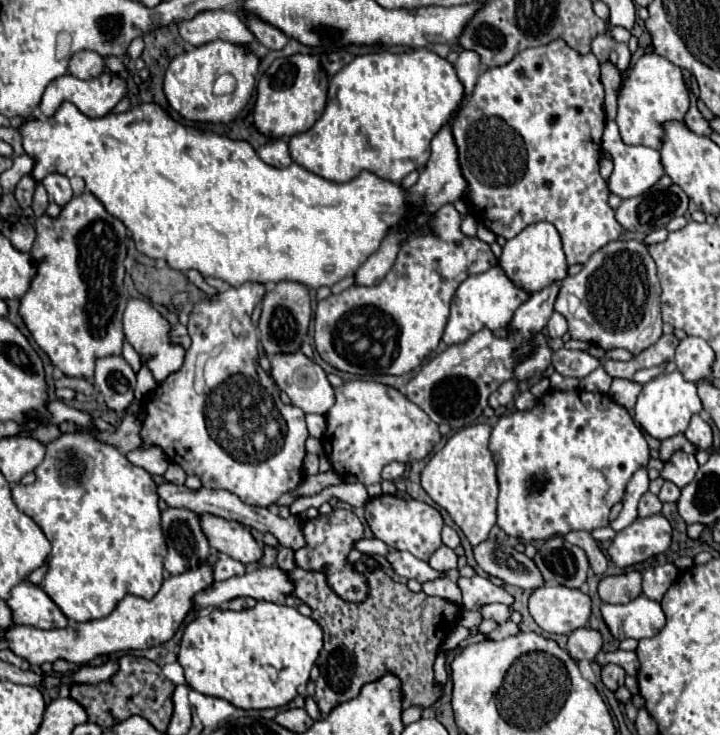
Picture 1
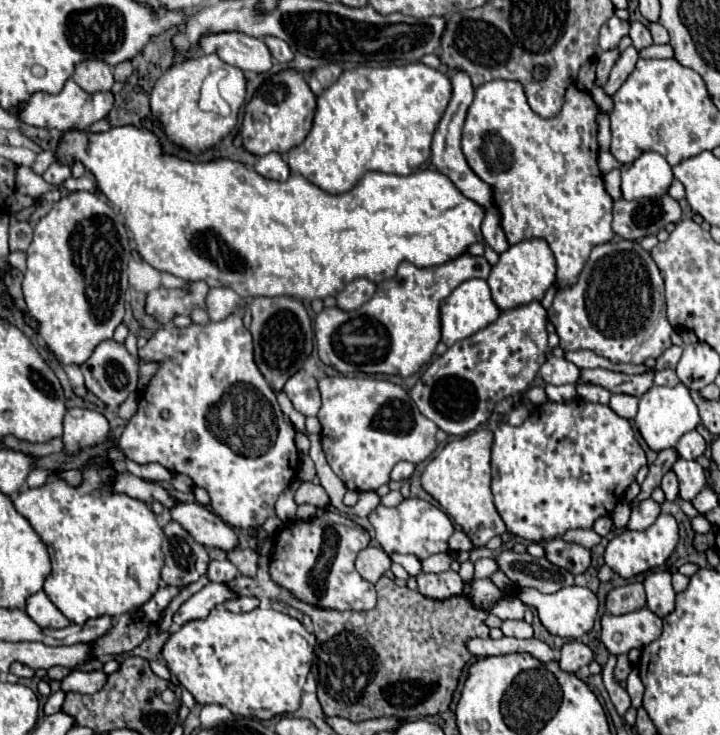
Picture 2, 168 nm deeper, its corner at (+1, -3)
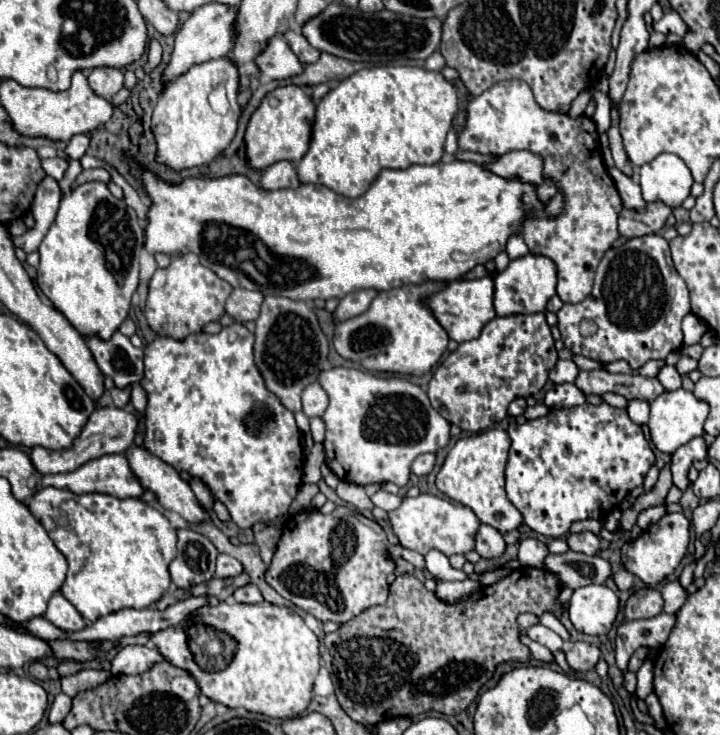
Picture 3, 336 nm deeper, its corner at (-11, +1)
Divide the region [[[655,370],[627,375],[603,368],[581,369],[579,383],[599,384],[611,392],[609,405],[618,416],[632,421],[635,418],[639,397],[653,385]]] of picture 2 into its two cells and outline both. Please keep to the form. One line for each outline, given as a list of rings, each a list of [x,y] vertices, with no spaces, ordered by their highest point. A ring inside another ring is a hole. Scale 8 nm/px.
[[[603,368],[581,369],[579,383],[599,384],[611,393],[620,393],[640,397],[653,385],[655,370],[627,375]]]
[[[611,393],[609,405],[618,416],[622,416],[622,418],[632,421],[638,410],[639,397],[620,393]]]

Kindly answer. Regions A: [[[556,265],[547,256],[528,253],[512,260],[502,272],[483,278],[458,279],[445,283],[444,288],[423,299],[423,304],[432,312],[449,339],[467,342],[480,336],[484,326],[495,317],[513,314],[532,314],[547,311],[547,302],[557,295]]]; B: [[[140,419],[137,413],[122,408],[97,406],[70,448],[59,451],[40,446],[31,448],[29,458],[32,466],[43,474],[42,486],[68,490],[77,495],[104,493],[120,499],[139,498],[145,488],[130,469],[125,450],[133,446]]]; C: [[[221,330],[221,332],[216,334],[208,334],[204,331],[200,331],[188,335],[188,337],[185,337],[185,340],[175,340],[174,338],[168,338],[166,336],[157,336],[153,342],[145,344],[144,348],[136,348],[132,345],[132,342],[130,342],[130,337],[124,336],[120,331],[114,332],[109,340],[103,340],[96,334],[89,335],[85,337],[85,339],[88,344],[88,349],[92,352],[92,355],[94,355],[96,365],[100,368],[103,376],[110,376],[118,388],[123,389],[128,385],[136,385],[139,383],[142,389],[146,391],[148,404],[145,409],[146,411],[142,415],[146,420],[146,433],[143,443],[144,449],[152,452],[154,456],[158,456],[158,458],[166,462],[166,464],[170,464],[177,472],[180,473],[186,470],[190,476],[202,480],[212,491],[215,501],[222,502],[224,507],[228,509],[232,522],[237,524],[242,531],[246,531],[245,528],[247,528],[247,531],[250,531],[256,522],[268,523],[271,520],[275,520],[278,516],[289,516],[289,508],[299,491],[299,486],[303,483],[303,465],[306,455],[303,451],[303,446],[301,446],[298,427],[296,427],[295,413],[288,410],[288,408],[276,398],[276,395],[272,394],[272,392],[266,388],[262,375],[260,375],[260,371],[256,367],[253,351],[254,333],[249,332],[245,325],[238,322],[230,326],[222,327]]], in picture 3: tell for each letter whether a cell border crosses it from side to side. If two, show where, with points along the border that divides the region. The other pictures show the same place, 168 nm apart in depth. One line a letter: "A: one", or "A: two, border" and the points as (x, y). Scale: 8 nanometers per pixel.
A: two, border (493, 276), (492, 304), (496, 316)
B: two, border (124, 453), (107, 453), (89, 459), (71, 471), (46, 473), (43, 476)
C: two, border (143, 348), (143, 375), (139, 383)

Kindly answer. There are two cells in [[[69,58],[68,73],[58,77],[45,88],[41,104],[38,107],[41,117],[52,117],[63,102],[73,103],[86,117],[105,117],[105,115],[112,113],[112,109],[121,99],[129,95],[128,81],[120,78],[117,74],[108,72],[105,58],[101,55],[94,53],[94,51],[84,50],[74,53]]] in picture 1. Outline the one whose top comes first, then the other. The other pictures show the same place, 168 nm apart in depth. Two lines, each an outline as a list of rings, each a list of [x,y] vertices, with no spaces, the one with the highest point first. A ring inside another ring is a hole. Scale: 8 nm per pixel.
[[[84,50],[69,56],[68,72],[77,79],[89,80],[101,76],[105,72],[105,58],[94,53],[94,51]]]
[[[105,70],[101,76],[89,80],[77,79],[77,77],[73,77],[68,72],[47,85],[41,99],[41,104],[38,107],[39,115],[43,118],[52,117],[63,102],[69,102],[73,103],[86,117],[105,117],[105,115],[112,113],[112,109],[121,99],[129,95],[130,88],[127,86],[127,82],[117,74],[108,72],[108,70]]]

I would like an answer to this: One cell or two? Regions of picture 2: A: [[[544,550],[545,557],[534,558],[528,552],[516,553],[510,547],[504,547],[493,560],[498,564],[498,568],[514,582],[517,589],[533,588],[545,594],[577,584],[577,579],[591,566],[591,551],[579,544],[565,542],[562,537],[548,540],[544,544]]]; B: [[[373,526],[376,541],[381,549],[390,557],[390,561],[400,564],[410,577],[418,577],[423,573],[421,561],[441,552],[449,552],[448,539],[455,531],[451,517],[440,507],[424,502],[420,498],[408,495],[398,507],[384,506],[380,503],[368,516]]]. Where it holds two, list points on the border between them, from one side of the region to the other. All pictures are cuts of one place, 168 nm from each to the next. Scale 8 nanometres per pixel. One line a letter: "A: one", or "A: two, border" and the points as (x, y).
A: two, border (545, 556), (552, 564), (569, 571), (577, 578)
B: two, border (387, 553), (396, 551), (403, 554), (411, 554), (420, 561)

